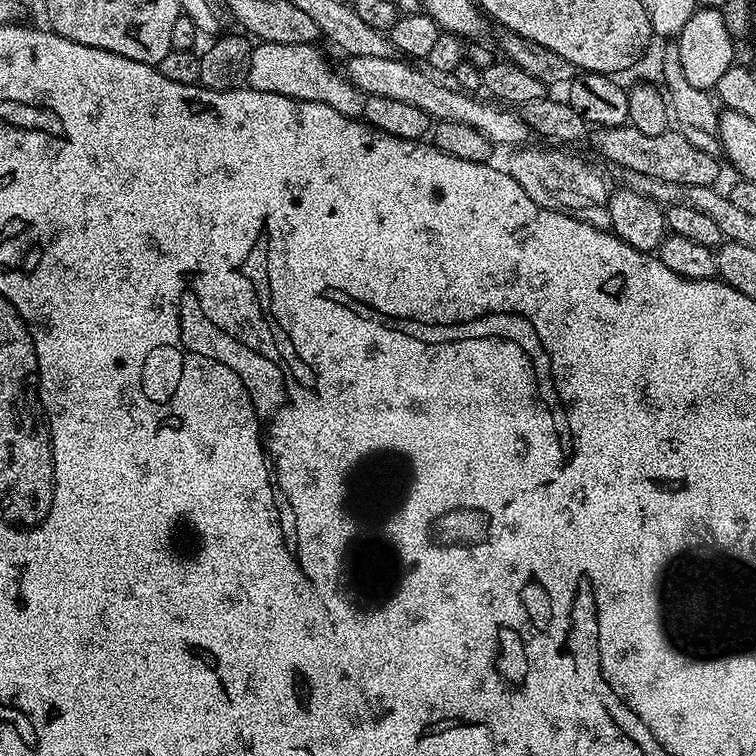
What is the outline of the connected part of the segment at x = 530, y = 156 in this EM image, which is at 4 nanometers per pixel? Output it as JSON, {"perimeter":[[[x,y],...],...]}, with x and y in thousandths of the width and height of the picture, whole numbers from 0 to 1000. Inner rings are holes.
{"perimeter":[[[693,193],[676,202],[677,218],[675,218],[675,226],[680,237],[685,241],[685,246],[690,246],[690,251],[696,251],[696,257],[701,257],[701,262],[706,262],[706,267],[712,267],[718,275],[726,275],[734,280],[747,280],[751,286],[765,288],[770,294],[775,294],[787,302],[808,303],[807,272],[804,271],[804,255],[807,249],[806,245],[799,245],[798,235],[794,234],[775,213],[766,212],[765,208],[755,206],[751,201],[739,201],[739,194],[704,194],[705,193]]]}

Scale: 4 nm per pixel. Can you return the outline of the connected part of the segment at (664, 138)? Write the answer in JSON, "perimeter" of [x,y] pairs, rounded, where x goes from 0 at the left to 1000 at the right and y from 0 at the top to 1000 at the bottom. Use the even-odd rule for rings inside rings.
{"perimeter":[[[833,163],[819,164],[811,169],[788,169],[782,176],[780,189],[788,194],[788,201],[794,206],[800,206],[810,217],[816,217],[816,224],[839,225],[844,230],[854,230],[860,235],[876,235],[876,241],[897,241],[898,243],[911,243],[913,246],[946,245],[947,237],[952,233],[952,212],[946,206],[934,204],[934,198],[923,198],[915,189],[907,188],[902,177],[893,172],[885,172],[869,181],[849,177]]]}

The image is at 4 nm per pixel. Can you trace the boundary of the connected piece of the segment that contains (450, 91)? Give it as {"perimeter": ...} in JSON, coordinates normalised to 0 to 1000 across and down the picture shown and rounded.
{"perimeter":[[[468,75],[455,79],[454,99],[483,128],[504,127],[505,130],[522,130],[526,135],[538,135],[542,140],[553,140],[553,146],[563,146],[563,151],[573,160],[581,161],[616,161],[616,167],[627,167],[638,177],[643,177],[646,187],[653,193],[668,190],[672,198],[683,198],[700,189],[706,176],[698,169],[687,147],[672,140],[663,140],[644,131],[632,131],[628,126],[604,119],[602,115],[591,116],[581,111],[575,99],[563,97],[549,83],[534,77],[513,75]]]}

